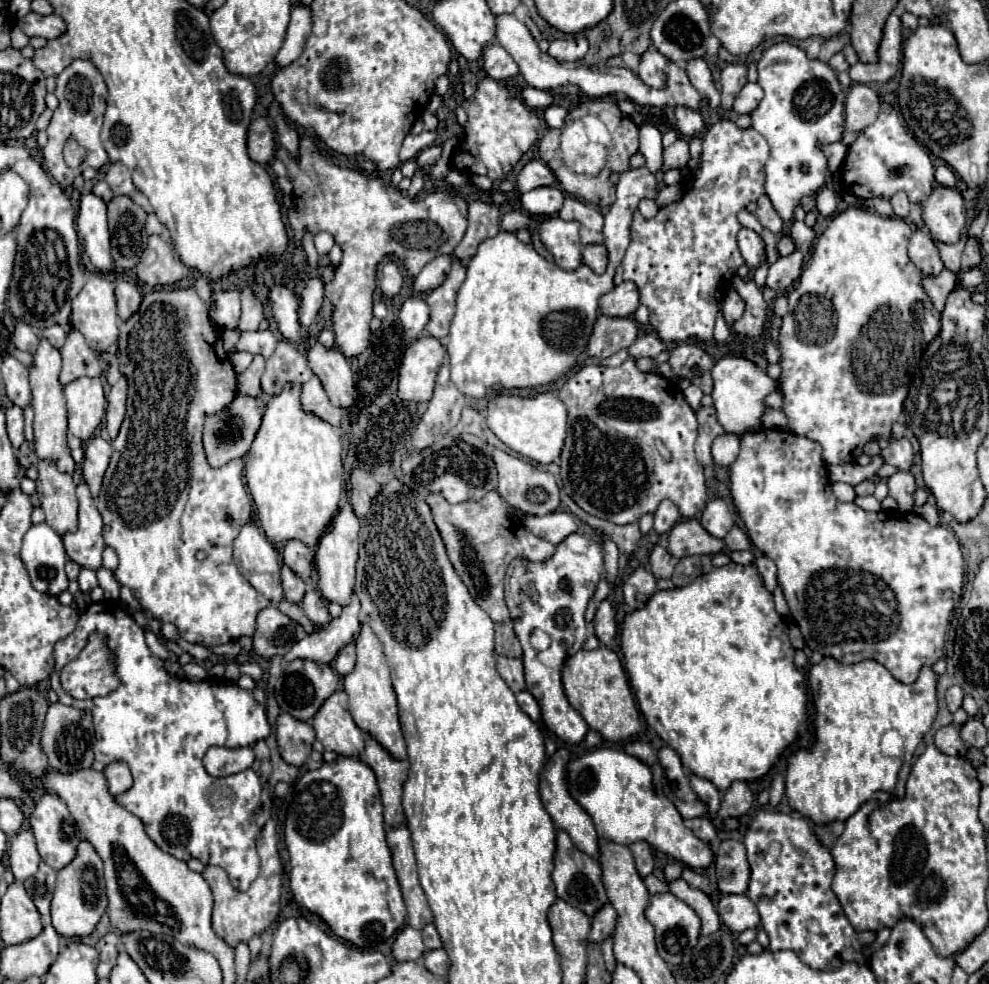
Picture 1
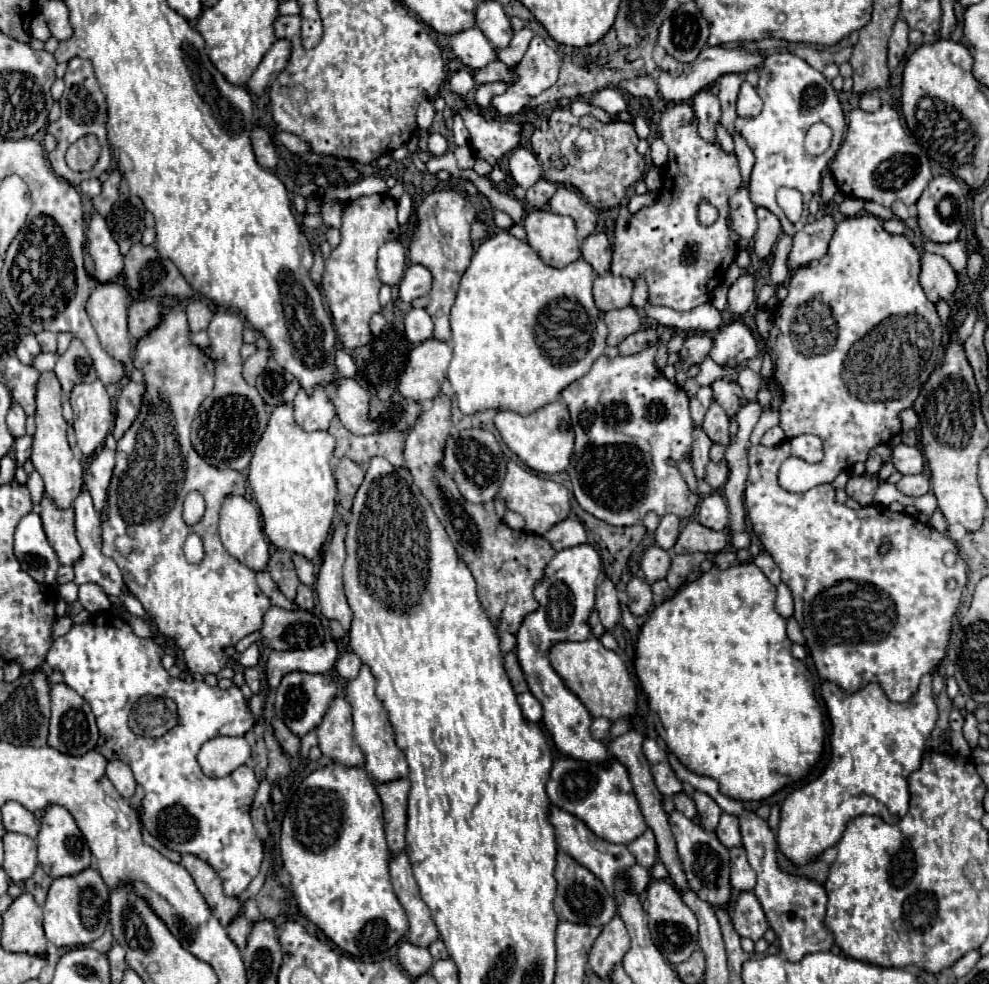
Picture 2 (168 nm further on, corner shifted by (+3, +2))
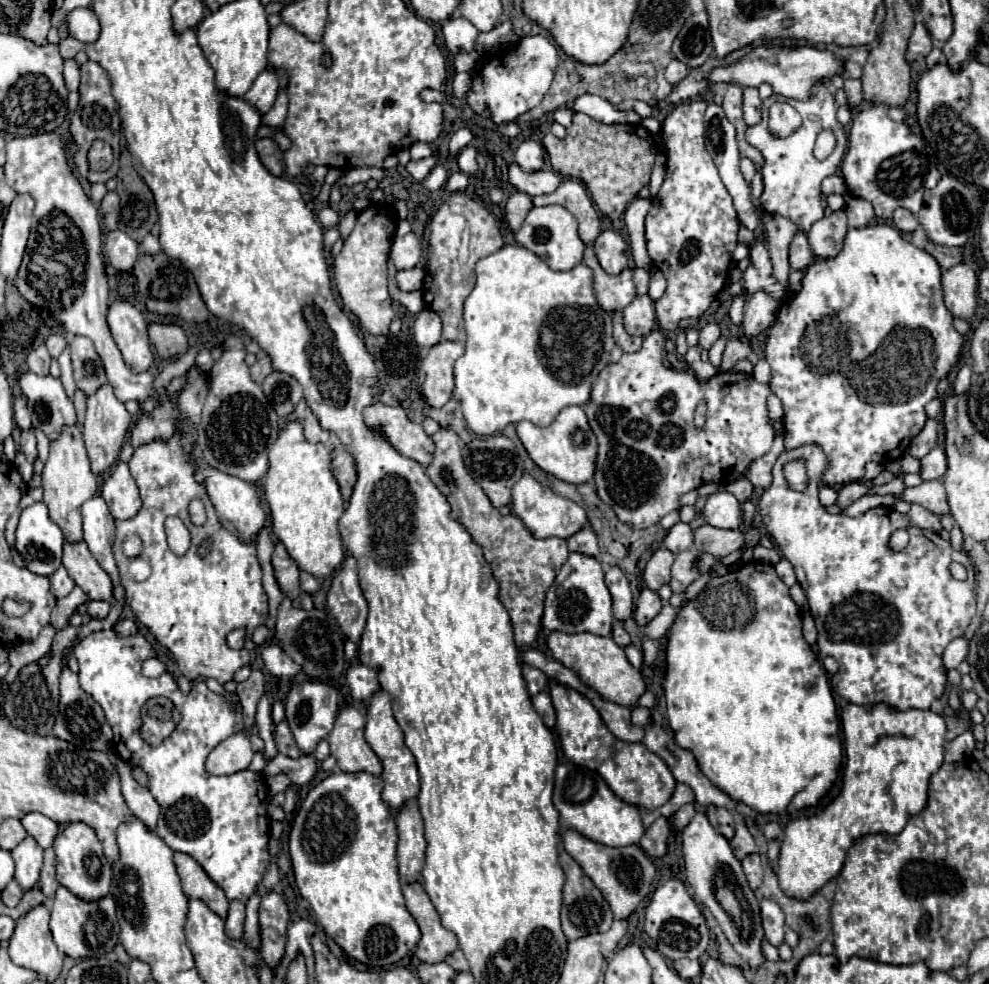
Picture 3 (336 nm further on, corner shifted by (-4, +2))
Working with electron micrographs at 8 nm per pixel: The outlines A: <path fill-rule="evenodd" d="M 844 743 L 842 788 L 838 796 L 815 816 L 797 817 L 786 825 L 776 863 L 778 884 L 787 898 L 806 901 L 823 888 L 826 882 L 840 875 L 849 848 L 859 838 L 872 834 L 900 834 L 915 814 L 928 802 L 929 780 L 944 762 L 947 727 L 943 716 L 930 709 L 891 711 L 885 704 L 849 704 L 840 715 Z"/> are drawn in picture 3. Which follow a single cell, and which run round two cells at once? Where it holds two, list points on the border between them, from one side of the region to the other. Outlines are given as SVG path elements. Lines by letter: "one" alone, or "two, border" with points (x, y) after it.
A: one

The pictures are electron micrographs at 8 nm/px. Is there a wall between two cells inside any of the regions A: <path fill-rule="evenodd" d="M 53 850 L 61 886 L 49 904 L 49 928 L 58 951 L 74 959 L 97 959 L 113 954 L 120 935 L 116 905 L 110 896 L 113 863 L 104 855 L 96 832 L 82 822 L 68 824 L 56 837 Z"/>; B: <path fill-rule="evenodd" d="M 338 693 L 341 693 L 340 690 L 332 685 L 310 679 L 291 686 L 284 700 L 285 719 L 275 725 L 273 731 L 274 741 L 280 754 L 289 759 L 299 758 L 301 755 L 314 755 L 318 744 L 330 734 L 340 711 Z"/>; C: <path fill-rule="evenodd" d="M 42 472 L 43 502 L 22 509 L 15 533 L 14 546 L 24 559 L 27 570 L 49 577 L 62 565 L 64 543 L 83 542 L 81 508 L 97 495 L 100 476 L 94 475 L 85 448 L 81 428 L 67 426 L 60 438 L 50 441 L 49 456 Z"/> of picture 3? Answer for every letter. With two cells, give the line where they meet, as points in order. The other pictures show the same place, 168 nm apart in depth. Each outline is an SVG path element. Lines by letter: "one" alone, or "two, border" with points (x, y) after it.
A: two, border (61, 886), (63, 885), (84, 901), (94, 901), (109, 896)
B: two, border (284, 719), (293, 737), (301, 754)
C: two, border (43, 500), (50, 519), (61, 531), (65, 542)

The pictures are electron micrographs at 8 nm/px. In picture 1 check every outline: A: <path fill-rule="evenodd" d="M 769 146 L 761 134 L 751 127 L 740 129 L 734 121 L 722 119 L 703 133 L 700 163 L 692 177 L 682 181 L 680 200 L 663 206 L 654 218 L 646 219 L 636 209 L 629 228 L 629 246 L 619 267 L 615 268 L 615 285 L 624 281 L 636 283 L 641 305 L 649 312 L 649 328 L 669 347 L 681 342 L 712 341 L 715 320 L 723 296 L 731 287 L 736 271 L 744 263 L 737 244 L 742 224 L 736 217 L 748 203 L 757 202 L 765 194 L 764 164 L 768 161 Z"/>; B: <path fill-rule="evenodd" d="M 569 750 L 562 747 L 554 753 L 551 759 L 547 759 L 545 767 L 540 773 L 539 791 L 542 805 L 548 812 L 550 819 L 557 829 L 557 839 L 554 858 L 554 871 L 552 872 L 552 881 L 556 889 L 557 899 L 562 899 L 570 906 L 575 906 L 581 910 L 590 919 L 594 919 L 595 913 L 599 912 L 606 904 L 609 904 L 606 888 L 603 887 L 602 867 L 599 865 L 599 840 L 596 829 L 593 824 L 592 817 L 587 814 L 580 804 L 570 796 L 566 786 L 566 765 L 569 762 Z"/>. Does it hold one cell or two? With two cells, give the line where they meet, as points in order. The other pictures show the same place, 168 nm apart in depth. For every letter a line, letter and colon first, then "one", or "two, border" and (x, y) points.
A: one
B: two, border (557, 831), (561, 829), (581, 851), (584, 851), (598, 861)

